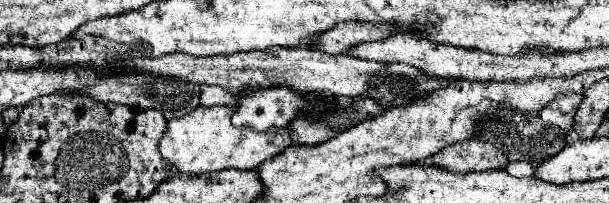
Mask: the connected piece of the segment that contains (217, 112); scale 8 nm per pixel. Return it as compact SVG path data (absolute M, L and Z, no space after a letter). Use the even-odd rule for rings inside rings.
M200 106L188 116L168 122L168 130L160 142L160 152L164 160L178 166L184 174L212 174L226 168L254 170L262 162L278 156L284 148L292 146L290 130L270 128L268 132L256 132L252 128L232 124L232 106Z

